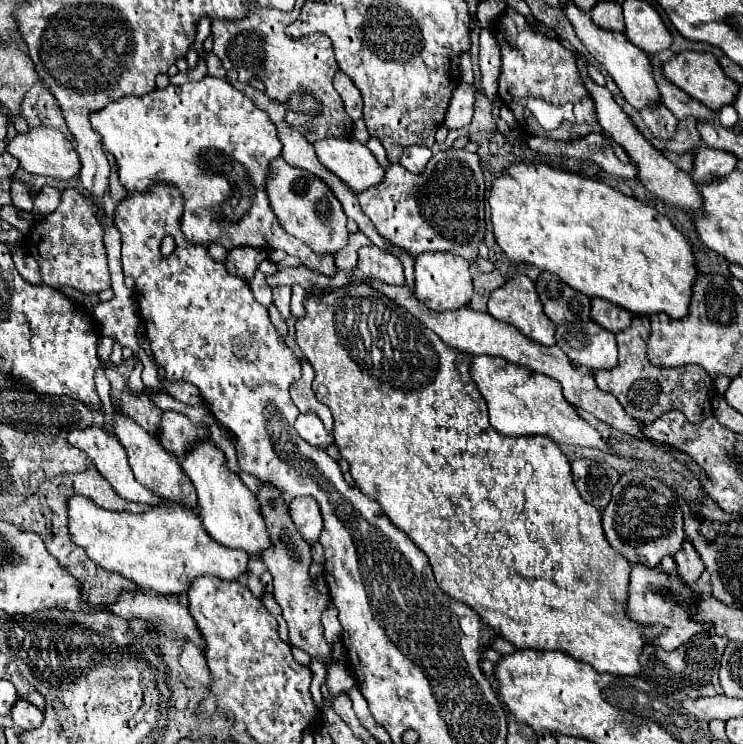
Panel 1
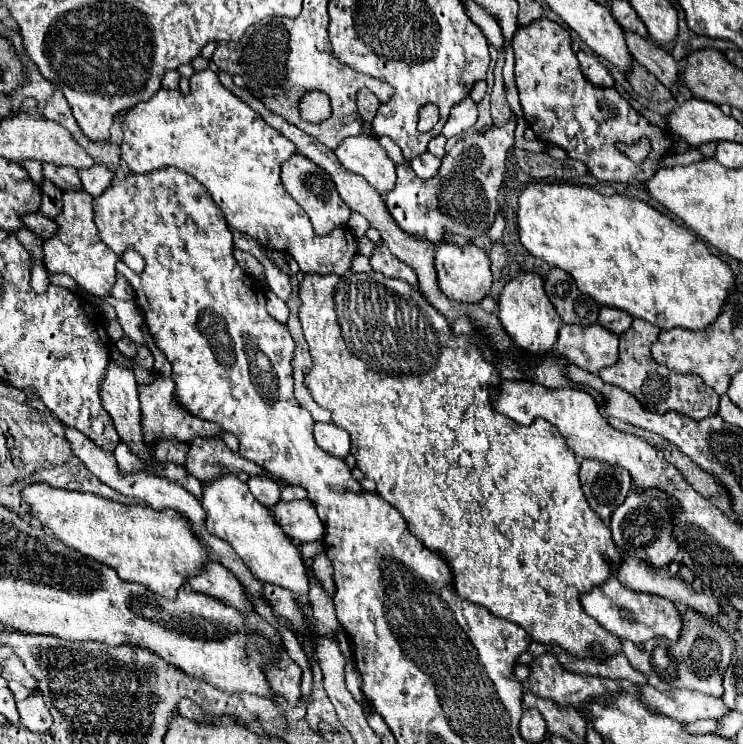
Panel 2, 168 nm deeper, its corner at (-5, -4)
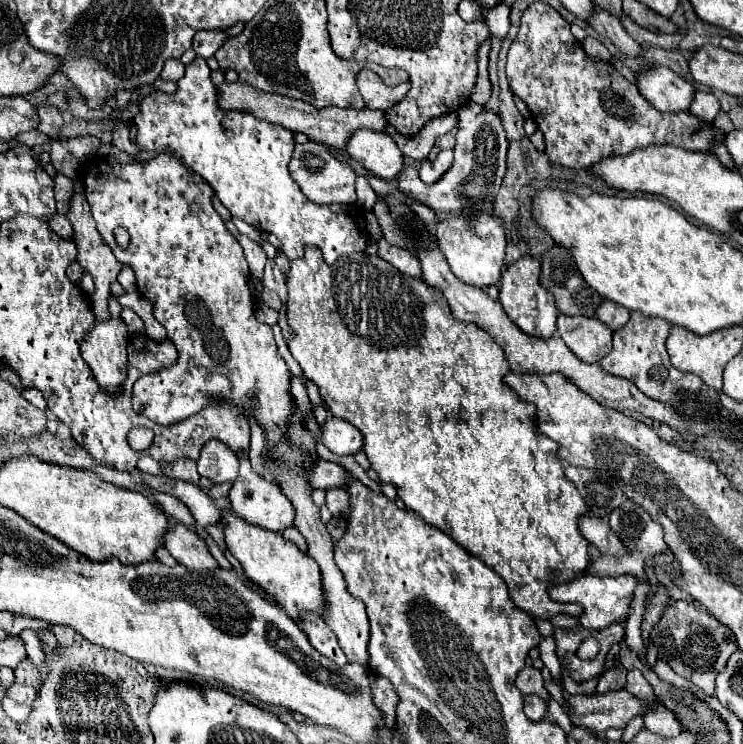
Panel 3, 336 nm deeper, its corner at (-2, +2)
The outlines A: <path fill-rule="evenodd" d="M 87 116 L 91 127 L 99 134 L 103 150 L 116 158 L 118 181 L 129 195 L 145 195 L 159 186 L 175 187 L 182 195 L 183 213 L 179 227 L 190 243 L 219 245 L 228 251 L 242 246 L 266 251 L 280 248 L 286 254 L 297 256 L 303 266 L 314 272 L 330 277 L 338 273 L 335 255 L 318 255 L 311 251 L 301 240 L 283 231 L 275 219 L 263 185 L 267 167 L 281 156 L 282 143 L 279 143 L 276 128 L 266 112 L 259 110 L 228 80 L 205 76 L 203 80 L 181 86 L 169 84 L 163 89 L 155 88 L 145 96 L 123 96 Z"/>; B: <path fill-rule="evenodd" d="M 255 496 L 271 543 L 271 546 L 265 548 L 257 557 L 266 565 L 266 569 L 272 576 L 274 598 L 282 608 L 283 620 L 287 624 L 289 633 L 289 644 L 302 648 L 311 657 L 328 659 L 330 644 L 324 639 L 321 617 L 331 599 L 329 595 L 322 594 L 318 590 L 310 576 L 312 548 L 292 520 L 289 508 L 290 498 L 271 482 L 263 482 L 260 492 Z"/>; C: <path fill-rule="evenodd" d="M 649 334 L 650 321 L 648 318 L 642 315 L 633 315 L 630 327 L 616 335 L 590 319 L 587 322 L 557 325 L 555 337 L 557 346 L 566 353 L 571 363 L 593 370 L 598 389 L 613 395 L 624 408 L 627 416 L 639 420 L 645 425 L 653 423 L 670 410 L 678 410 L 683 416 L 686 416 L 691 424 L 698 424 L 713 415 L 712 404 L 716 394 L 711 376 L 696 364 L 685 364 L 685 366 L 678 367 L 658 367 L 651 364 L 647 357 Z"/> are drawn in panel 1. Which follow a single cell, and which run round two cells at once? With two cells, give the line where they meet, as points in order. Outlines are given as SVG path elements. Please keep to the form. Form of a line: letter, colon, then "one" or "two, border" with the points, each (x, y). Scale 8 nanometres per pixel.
A: one
B: one
C: two, border (616, 335), (617, 364), (611, 369), (593, 371)

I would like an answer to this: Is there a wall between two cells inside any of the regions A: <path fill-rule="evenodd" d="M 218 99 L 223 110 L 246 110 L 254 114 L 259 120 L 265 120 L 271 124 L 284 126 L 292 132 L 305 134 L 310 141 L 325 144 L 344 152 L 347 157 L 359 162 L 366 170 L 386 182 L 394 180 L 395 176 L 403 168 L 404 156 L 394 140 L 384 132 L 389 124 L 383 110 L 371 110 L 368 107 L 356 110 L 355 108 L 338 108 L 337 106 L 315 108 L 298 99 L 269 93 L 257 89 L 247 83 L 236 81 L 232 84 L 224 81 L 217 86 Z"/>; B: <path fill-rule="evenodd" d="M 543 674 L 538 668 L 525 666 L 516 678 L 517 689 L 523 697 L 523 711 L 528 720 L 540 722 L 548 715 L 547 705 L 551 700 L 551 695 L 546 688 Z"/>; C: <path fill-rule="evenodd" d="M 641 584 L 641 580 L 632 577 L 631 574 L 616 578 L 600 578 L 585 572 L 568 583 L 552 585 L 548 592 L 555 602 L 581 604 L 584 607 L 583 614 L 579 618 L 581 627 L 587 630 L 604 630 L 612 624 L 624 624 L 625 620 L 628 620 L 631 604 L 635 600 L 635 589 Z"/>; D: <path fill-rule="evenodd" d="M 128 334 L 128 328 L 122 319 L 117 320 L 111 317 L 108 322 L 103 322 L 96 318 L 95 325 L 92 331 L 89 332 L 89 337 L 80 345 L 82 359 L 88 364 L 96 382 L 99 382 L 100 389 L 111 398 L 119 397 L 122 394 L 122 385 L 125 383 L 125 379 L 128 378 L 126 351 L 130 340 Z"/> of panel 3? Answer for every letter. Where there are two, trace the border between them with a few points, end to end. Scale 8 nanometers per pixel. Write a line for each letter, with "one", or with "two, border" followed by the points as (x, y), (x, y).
A: two, border (383, 131), (369, 128), (357, 129), (345, 141), (344, 151)
B: two, border (524, 696), (526, 694), (535, 694), (546, 705)
C: one
D: one

